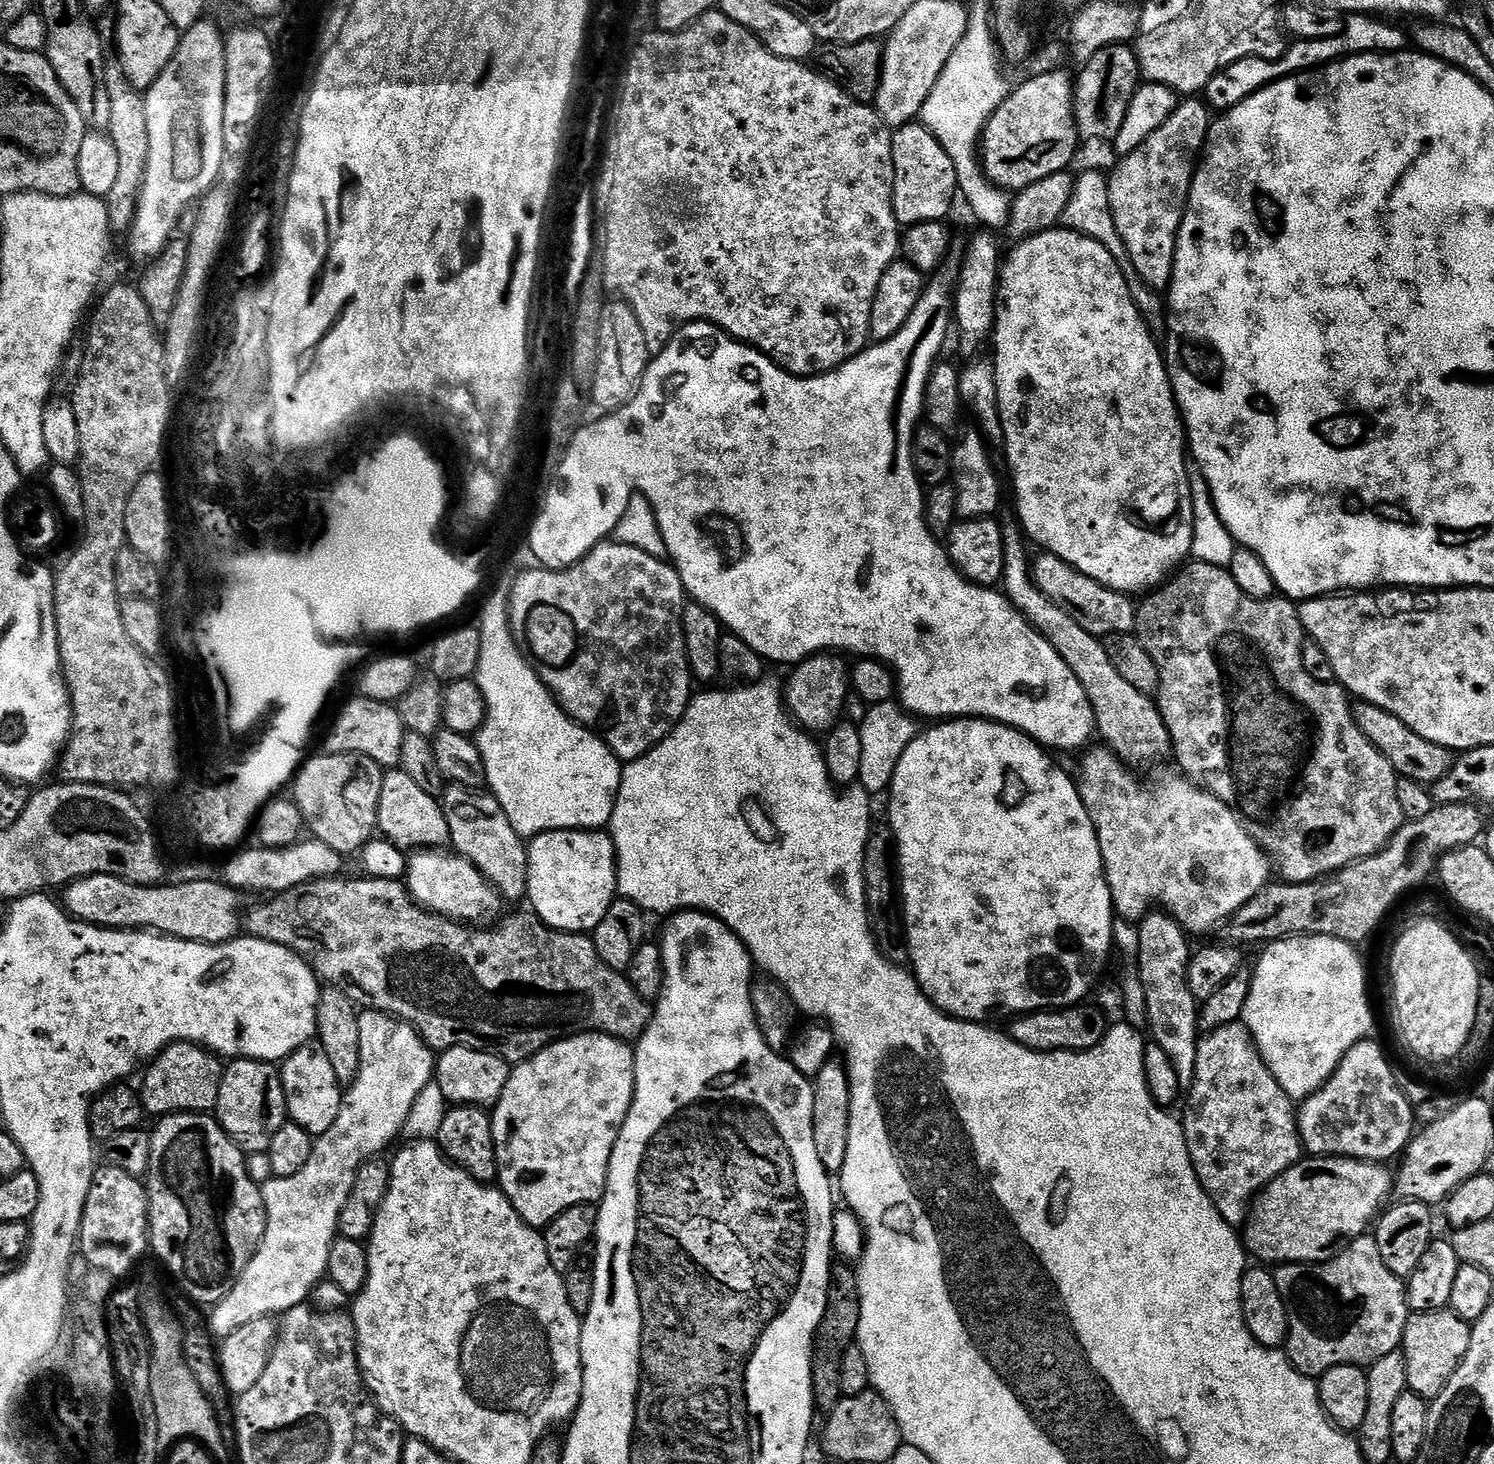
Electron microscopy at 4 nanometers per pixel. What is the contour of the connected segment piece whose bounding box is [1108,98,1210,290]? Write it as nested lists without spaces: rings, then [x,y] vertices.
[[[1188,98],[1177,103],[1172,117],[1161,128],[1154,130],[1154,134],[1150,134],[1150,138],[1146,138],[1142,146],[1123,157],[1119,161],[1120,165],[1108,176],[1110,208],[1114,214],[1118,238],[1122,238],[1122,246],[1126,246],[1130,262],[1134,262],[1134,270],[1140,275],[1142,282],[1153,290],[1167,289],[1172,282],[1172,271],[1178,255],[1176,240],[1180,236],[1180,227],[1190,203],[1192,177],[1198,171],[1198,161],[1208,142],[1208,114],[1210,115],[1210,108],[1203,99]]]

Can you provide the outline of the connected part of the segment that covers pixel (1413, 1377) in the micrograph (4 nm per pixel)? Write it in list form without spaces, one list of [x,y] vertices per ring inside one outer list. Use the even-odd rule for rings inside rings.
[[[1447,1311],[1421,1312],[1413,1315],[1406,1326],[1406,1334],[1402,1345],[1402,1357],[1408,1367],[1407,1387],[1416,1396],[1421,1396],[1426,1402],[1432,1401],[1432,1394],[1438,1394],[1442,1390],[1442,1382],[1446,1382],[1446,1376],[1450,1370],[1454,1370],[1454,1364],[1462,1354],[1470,1350],[1470,1338],[1472,1324],[1461,1320],[1459,1316]]]

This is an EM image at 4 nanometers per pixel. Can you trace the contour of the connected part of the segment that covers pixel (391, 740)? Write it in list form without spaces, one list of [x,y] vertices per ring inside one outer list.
[[[363,698],[356,700],[350,701],[341,710],[340,717],[337,718],[336,725],[328,736],[327,751],[332,754],[343,754],[349,758],[360,757],[384,770],[395,769],[400,764],[406,733],[397,709],[391,703],[380,703]]]

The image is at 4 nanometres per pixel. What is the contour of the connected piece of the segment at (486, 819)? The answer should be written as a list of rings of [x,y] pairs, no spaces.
[[[460,796],[446,815],[451,847],[468,859],[506,899],[523,901],[528,891],[528,848],[495,796]]]

